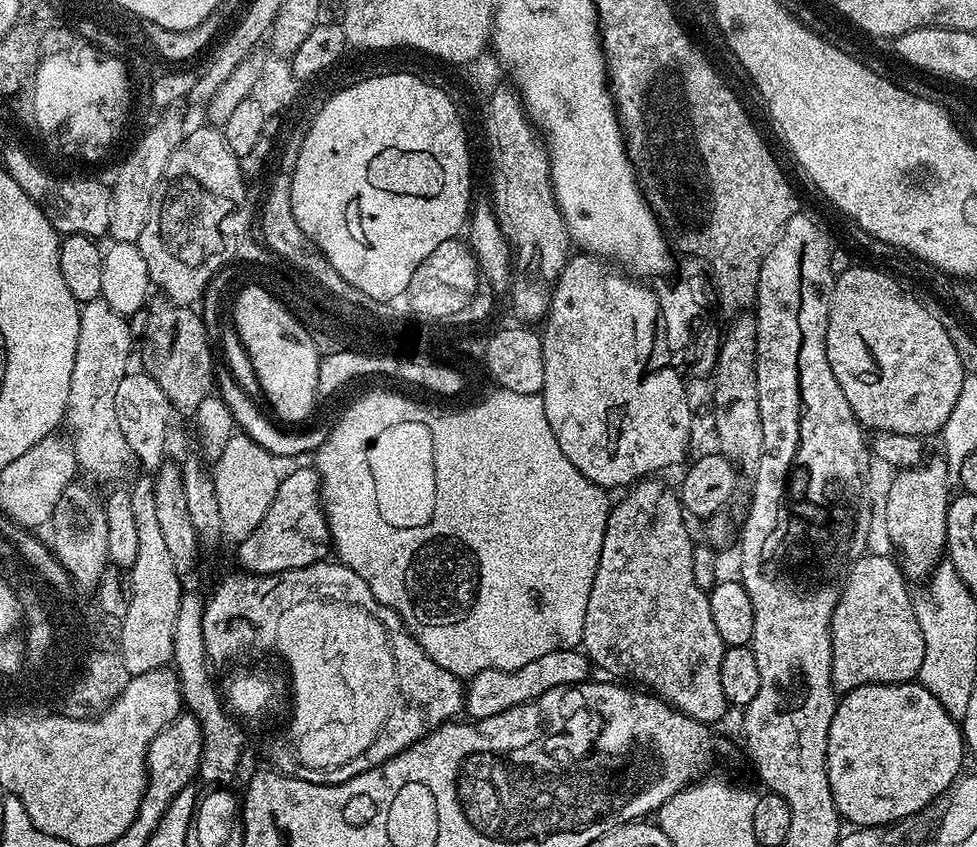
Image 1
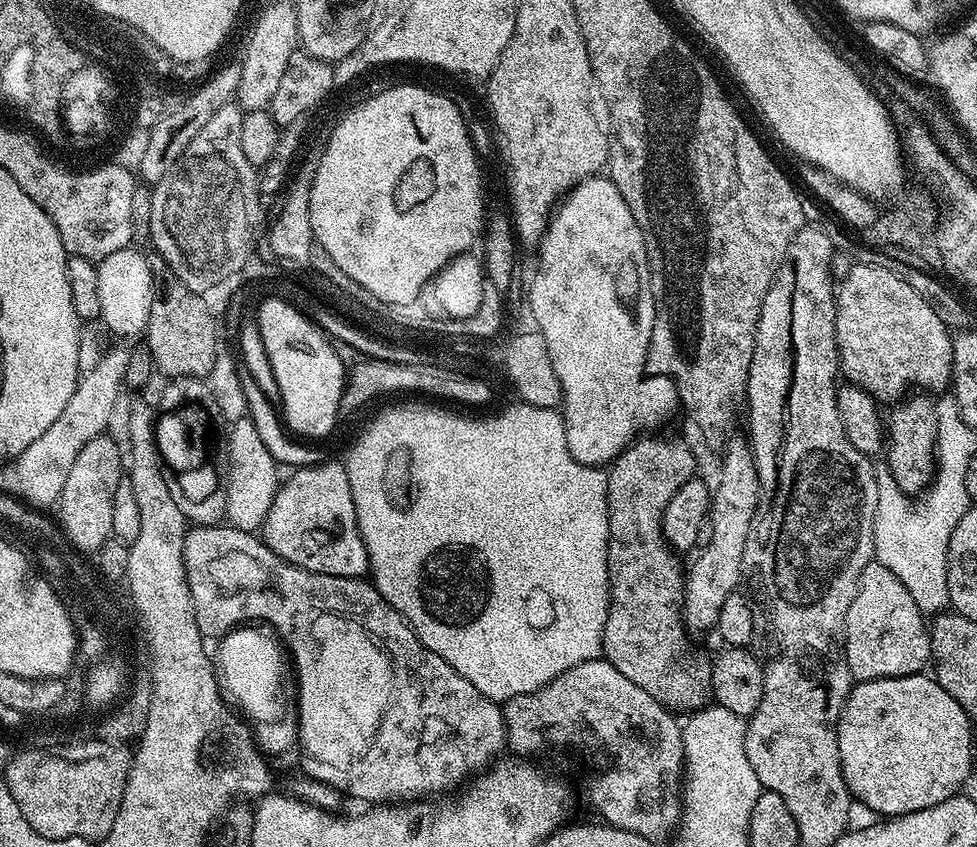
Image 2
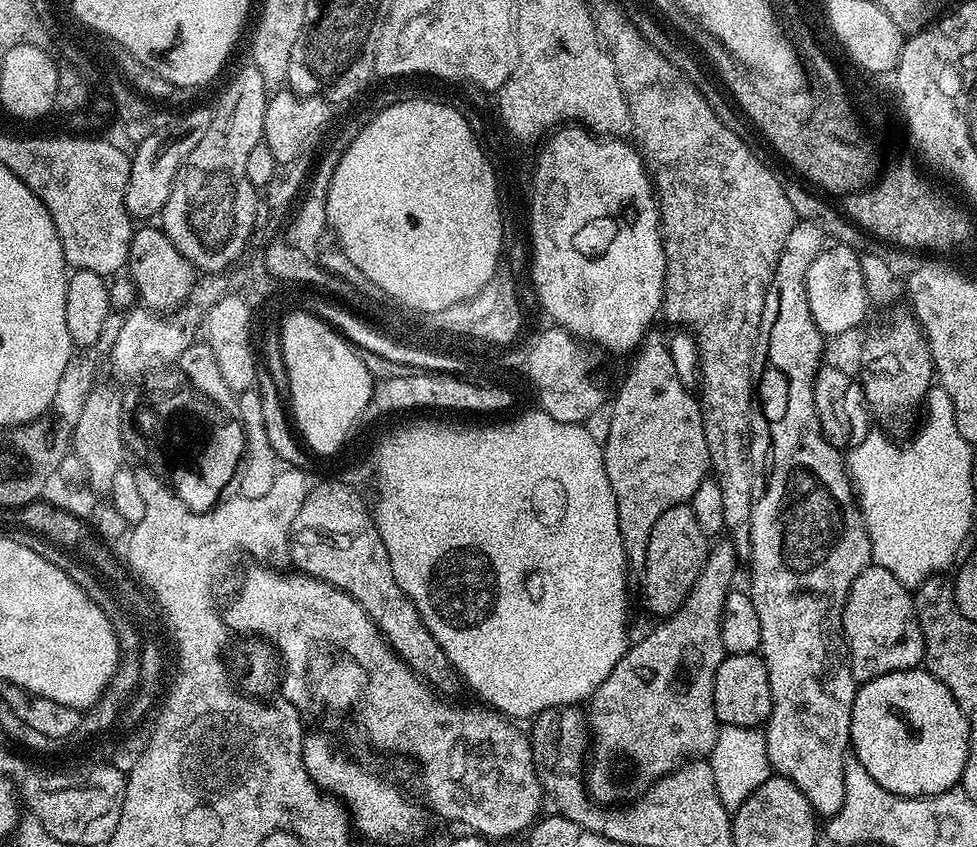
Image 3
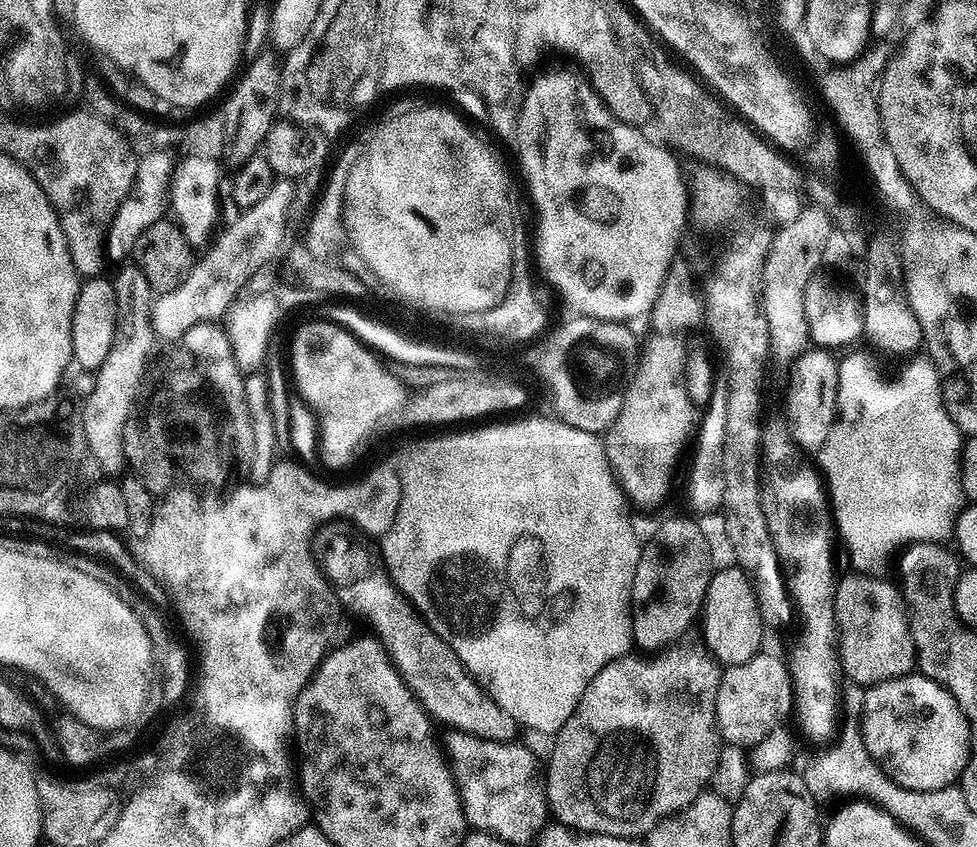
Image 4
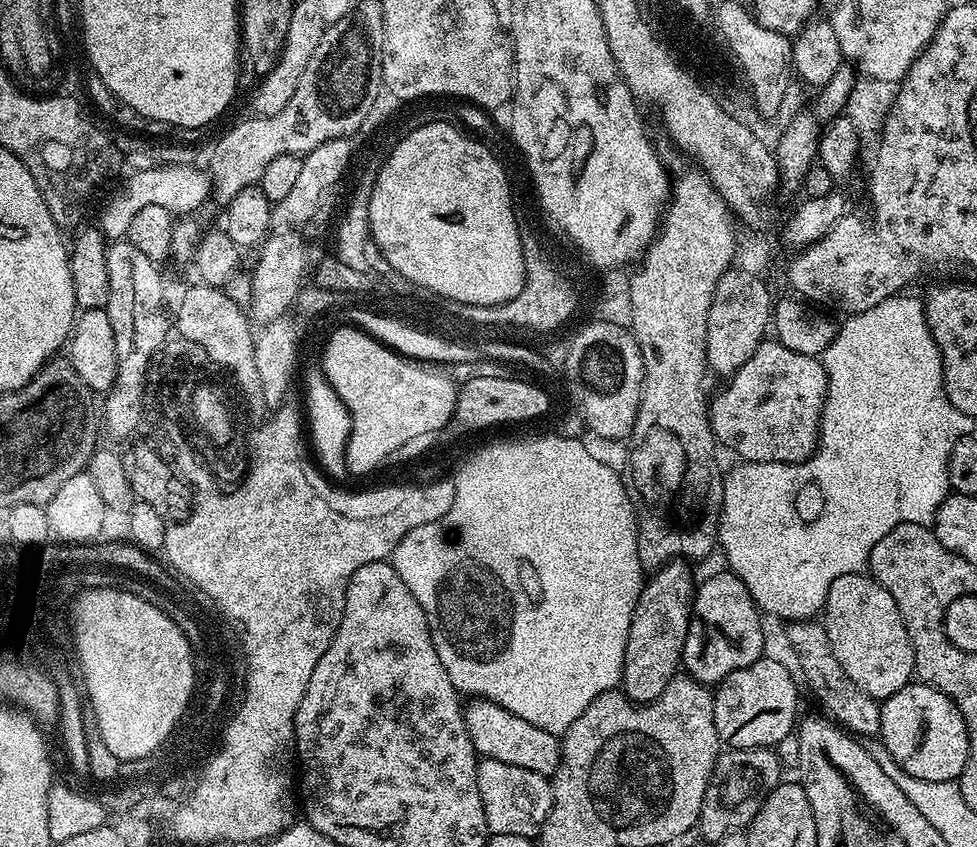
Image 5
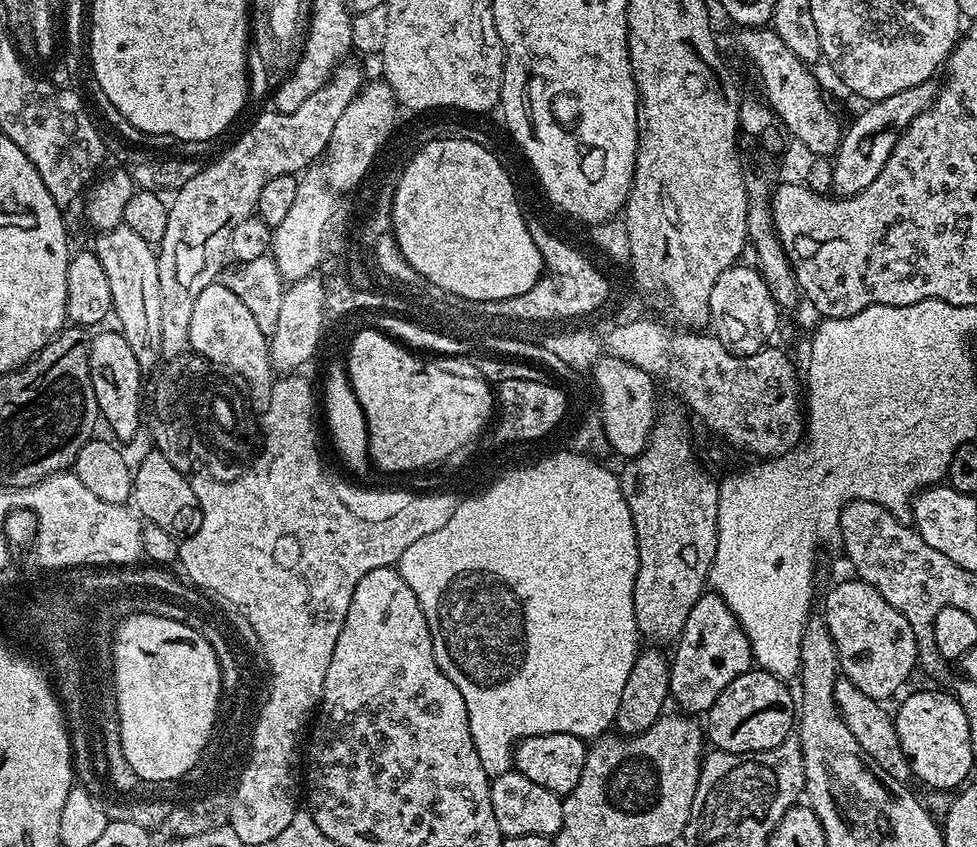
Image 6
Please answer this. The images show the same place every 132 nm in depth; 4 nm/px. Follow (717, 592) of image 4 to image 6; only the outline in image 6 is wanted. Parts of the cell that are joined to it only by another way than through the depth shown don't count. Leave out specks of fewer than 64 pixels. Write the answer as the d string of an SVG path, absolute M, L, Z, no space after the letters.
M711 590L705 591L698 602L694 602L694 610L690 610L690 618L686 618L686 626L674 645L674 651L676 657L673 655L670 660L672 673L668 691L671 699L677 700L688 714L707 713L718 694L754 664L744 627L724 599Z

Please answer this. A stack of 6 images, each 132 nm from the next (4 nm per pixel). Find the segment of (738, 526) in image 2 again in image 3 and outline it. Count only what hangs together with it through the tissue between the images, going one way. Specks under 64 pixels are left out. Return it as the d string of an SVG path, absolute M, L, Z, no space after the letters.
M731 542L723 543L711 545L702 574L698 574L681 608L673 616L661 619L657 623L660 625L637 644L635 641L618 666L610 670L606 682L602 682L587 701L590 759L586 764L586 783L589 796L601 806L620 806L643 796L681 761L707 757L715 746L721 725L714 714L714 678L726 655L722 642L722 610L729 592L733 591L732 579L738 563L736 547Z

